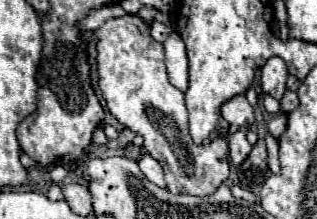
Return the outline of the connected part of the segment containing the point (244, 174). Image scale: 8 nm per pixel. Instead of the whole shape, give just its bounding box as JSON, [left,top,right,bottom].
[239,140,269,192]

